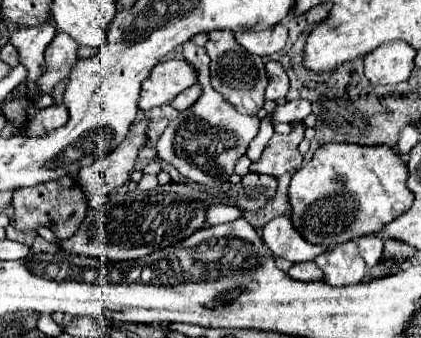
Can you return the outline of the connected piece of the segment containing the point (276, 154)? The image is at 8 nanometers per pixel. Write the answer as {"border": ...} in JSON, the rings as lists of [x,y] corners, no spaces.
{"border":[[[298,121],[296,125],[292,125],[292,131],[288,135],[274,133],[268,145],[264,147],[260,161],[250,165],[250,171],[278,177],[300,167],[302,155],[298,151],[298,143],[304,139],[306,129],[308,127],[304,125],[304,121]]]}

